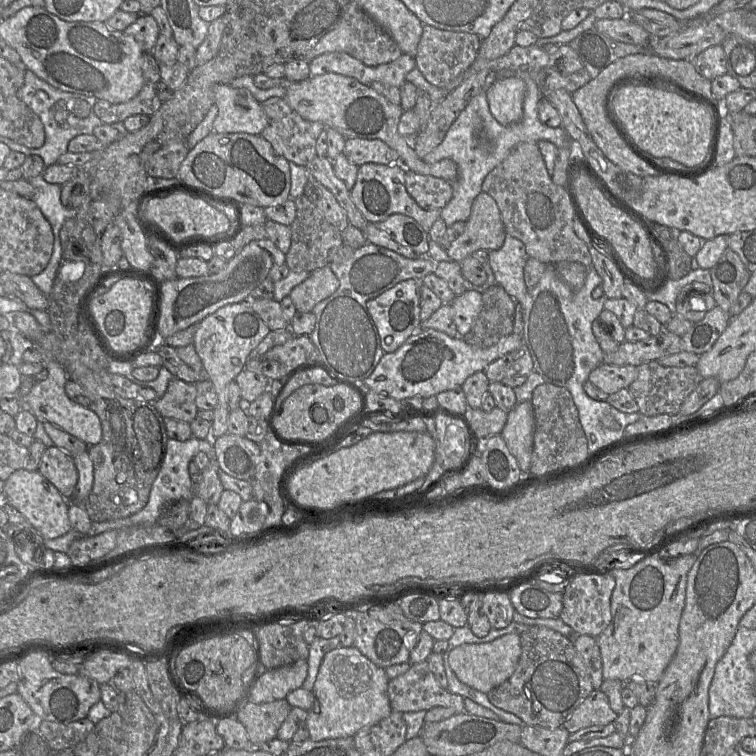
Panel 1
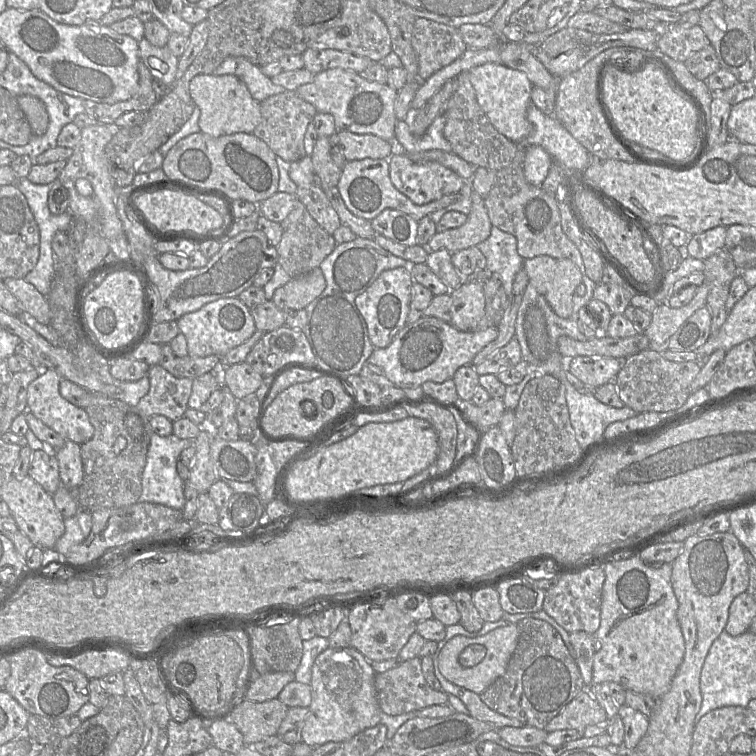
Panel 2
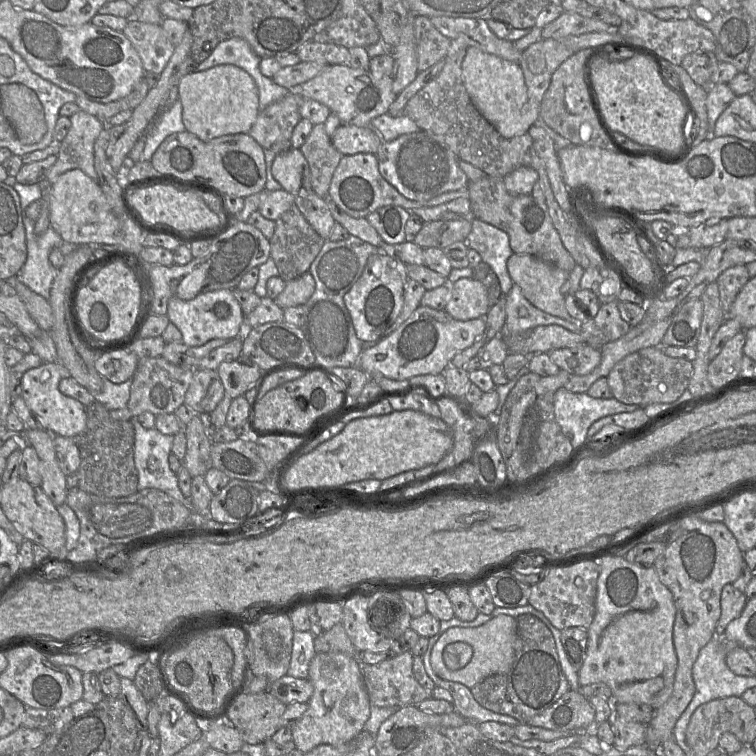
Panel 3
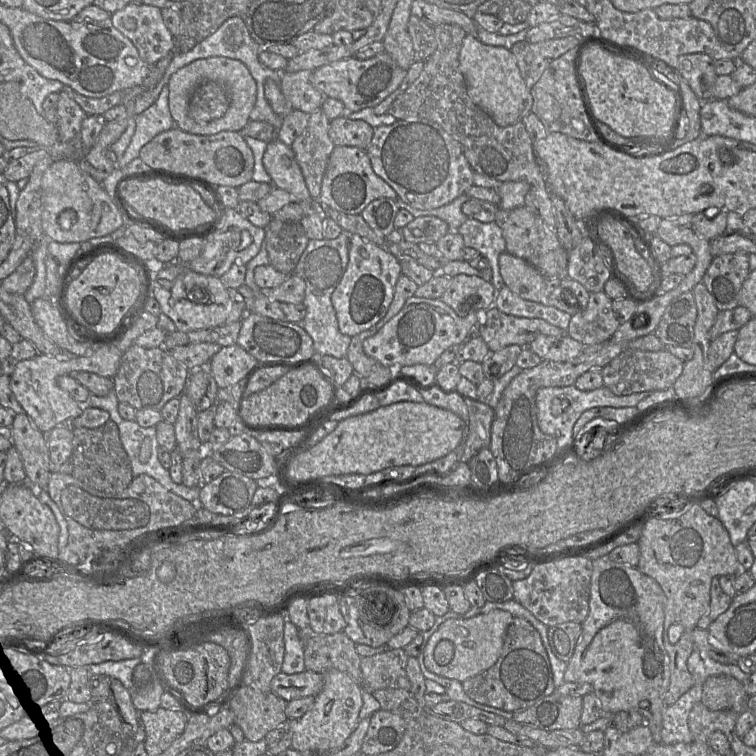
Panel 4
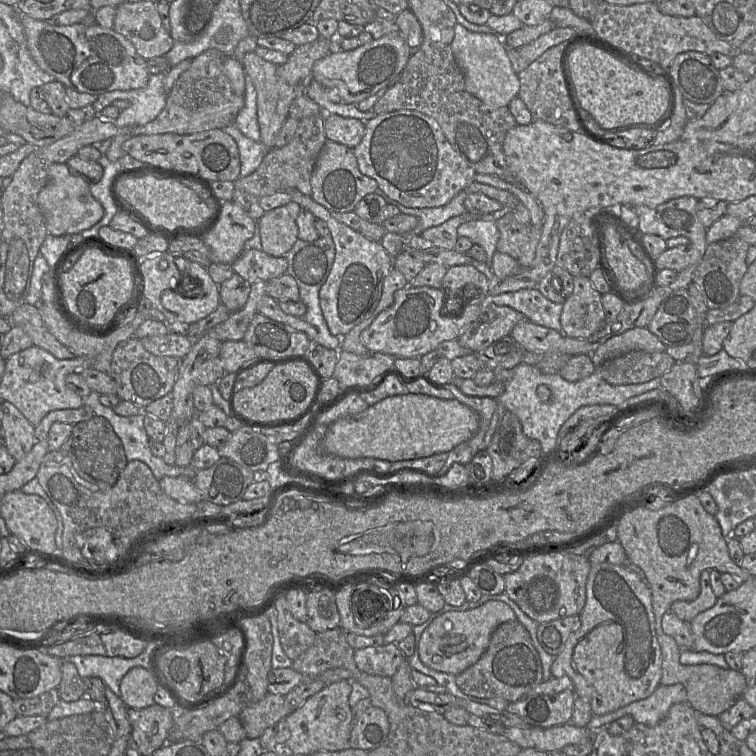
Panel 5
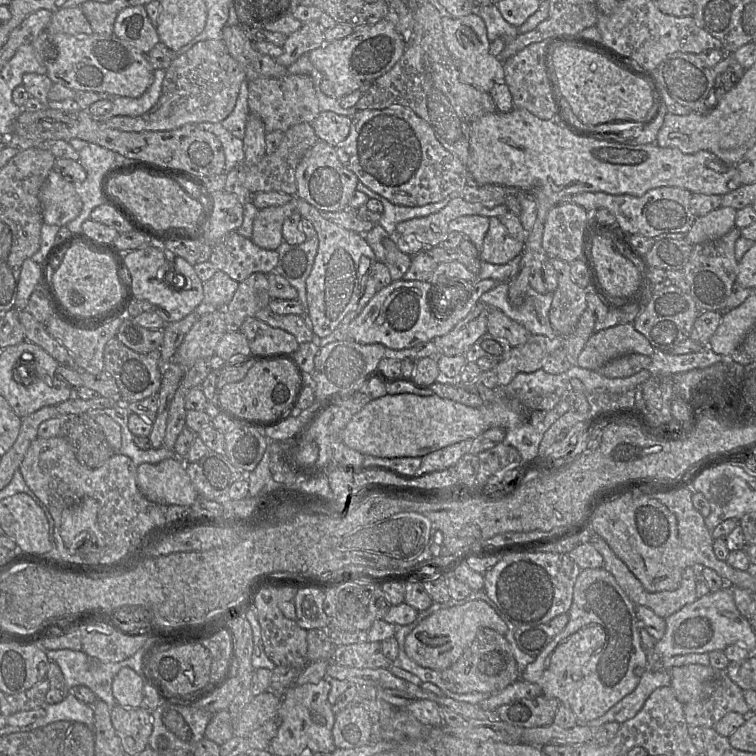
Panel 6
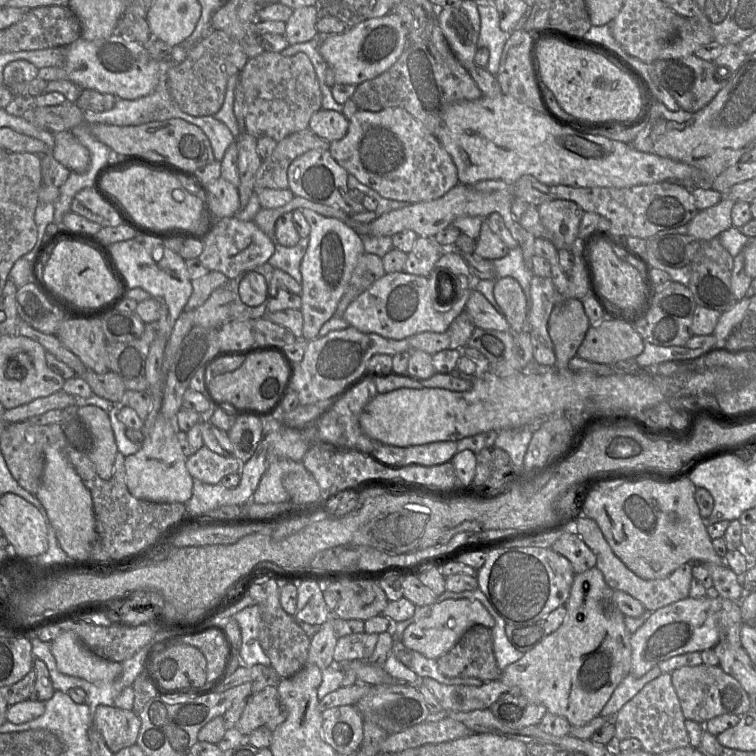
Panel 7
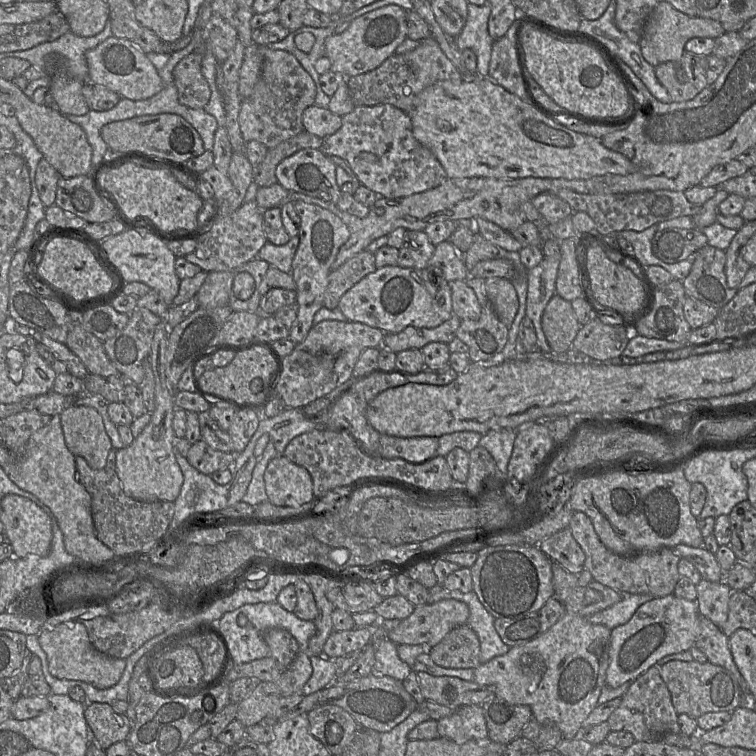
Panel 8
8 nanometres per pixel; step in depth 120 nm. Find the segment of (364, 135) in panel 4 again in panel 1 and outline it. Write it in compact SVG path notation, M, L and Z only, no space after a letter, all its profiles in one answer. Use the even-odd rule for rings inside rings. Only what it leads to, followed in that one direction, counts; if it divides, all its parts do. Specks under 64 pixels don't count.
M346 138L344 154L349 162L357 166L366 163L383 165L400 163L399 154L378 139Z

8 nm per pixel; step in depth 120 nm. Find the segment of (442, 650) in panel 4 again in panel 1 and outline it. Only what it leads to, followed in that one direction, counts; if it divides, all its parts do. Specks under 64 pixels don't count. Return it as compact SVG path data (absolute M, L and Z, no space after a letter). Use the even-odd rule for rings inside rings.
M509 633L487 643L461 644L449 651L448 663L460 682L487 694L512 676L520 656L521 637Z

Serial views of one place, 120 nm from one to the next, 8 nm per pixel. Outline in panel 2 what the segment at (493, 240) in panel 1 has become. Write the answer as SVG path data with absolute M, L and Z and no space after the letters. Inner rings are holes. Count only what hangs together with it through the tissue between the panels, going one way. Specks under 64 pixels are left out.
M475 191L471 194L472 206L466 222L457 228L436 232L423 245L427 253L445 249L450 253L468 249L485 241L492 228L486 206L481 196Z

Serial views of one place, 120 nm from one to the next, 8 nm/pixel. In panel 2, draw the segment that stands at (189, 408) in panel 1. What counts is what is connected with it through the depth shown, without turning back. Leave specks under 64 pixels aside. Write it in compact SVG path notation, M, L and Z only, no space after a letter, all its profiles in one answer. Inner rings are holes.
M161 365L150 366L149 390L136 407L147 417L162 415L171 421L184 417L193 379L177 378Z

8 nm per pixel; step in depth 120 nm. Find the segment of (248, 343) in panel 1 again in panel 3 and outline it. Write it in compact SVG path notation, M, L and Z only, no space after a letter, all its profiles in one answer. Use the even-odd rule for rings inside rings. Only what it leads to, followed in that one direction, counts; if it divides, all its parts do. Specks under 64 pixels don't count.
M221 289L198 294L191 300L171 297L166 316L181 332L182 341L188 346L201 346L216 338L233 339L242 335L246 317L232 290Z

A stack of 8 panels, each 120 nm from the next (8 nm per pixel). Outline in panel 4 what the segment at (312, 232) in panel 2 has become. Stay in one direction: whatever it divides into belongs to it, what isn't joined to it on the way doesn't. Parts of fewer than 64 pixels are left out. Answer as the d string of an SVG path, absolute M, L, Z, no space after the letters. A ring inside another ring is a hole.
M272 219L265 228L264 247L270 265L286 275L293 274L309 241L300 222Z

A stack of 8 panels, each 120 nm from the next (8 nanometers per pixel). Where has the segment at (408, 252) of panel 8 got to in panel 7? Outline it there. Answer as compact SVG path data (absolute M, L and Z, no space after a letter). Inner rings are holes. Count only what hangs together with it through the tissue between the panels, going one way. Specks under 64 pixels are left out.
M418 236L412 250L408 253L402 272L428 276L442 250L433 238Z

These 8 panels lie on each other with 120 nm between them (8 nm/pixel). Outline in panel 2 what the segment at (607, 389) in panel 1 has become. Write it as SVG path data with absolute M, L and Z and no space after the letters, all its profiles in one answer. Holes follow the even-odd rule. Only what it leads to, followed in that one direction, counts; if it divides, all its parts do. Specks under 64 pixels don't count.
M576 356L568 359L568 370L592 388L614 382L622 366L623 360L612 357Z

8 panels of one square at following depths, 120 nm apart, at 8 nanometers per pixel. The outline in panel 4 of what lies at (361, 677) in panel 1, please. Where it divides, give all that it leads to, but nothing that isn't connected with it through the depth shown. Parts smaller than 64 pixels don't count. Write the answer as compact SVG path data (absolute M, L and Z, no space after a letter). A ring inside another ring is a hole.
M337 669L324 673L324 686L315 696L311 709L298 719L288 720L291 747L299 752L327 752L341 747L359 723L363 704L362 687L349 675Z

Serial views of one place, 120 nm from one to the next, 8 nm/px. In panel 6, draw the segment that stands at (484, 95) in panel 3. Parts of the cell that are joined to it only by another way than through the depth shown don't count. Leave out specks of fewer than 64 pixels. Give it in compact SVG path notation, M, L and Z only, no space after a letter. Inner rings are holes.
M478 14L443 17L442 26L445 45L458 68L461 81L488 93L496 84L504 83L503 63L490 54L491 42L487 37L485 22Z

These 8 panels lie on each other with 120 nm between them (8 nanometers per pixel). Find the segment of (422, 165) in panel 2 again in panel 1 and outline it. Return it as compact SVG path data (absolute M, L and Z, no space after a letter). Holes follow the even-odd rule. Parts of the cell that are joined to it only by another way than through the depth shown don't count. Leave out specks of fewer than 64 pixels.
M406 170L405 187L424 210L442 209L453 196L453 187L449 181L411 170Z

